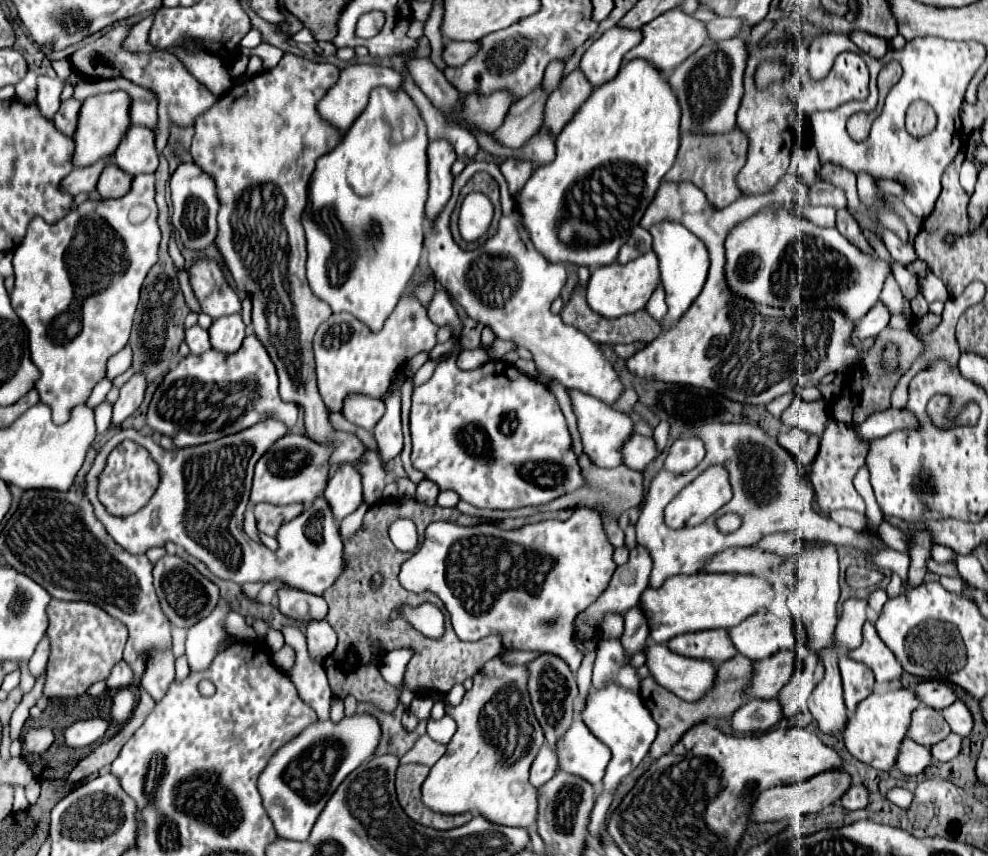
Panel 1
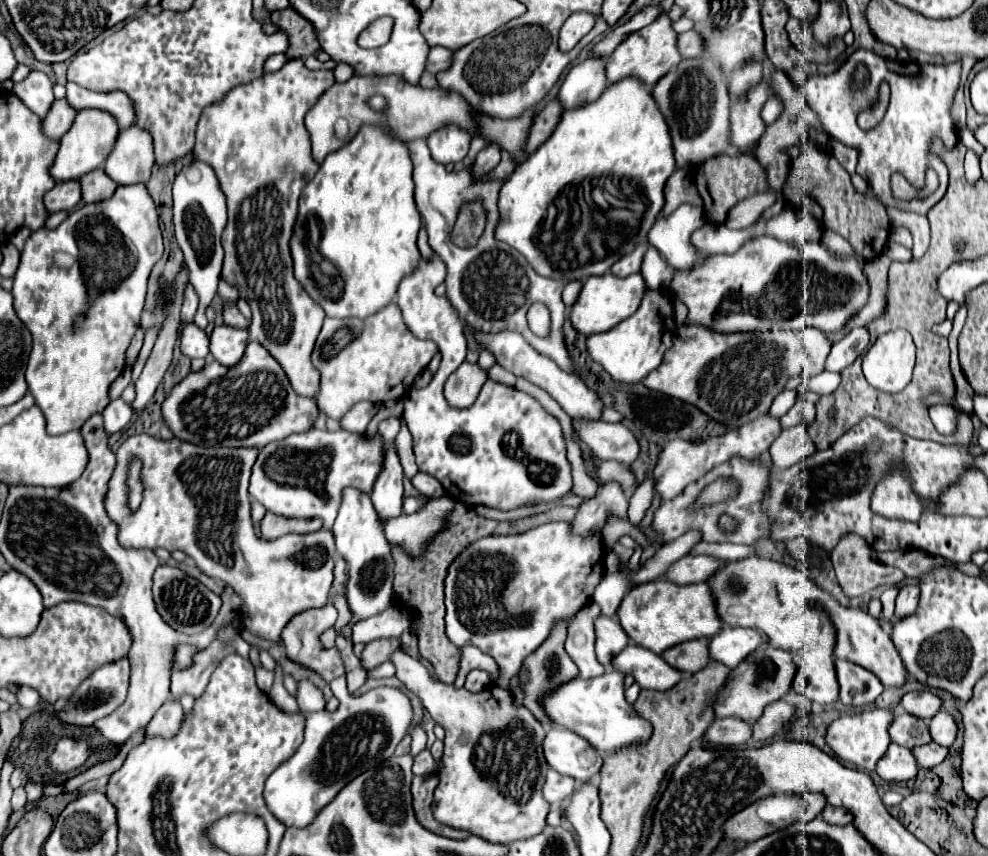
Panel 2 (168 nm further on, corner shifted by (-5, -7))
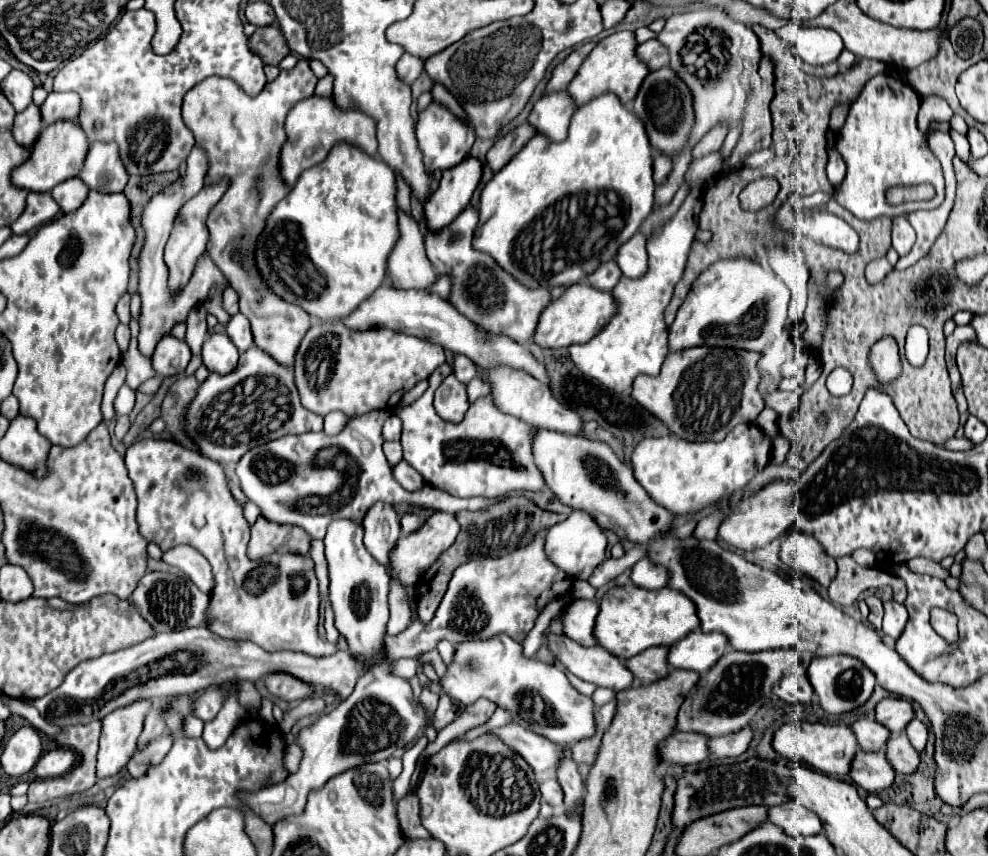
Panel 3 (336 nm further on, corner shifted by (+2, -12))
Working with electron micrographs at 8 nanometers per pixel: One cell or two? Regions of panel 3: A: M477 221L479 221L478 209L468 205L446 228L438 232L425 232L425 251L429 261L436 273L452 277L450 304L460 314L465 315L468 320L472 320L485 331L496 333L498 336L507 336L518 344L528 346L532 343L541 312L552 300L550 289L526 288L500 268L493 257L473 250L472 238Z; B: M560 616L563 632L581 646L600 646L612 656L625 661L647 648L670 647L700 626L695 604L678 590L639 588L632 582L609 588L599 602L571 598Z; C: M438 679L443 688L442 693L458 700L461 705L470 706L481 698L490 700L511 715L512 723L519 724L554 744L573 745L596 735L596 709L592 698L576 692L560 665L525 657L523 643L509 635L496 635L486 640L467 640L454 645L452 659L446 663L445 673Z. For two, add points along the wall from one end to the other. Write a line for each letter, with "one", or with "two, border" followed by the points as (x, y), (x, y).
A: one
B: two, border (598, 602), (598, 611), (592, 627), (592, 634), (597, 644)
C: one

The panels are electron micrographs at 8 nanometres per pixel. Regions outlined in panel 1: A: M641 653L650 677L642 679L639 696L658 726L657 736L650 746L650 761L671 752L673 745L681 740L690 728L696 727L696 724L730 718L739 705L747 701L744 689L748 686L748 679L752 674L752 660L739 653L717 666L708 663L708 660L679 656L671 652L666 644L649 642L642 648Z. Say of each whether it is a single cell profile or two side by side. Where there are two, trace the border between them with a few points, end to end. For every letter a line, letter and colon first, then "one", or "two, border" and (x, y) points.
A: two, border (717, 666), (707, 690), (698, 699), (691, 701), (662, 687), (651, 676)

